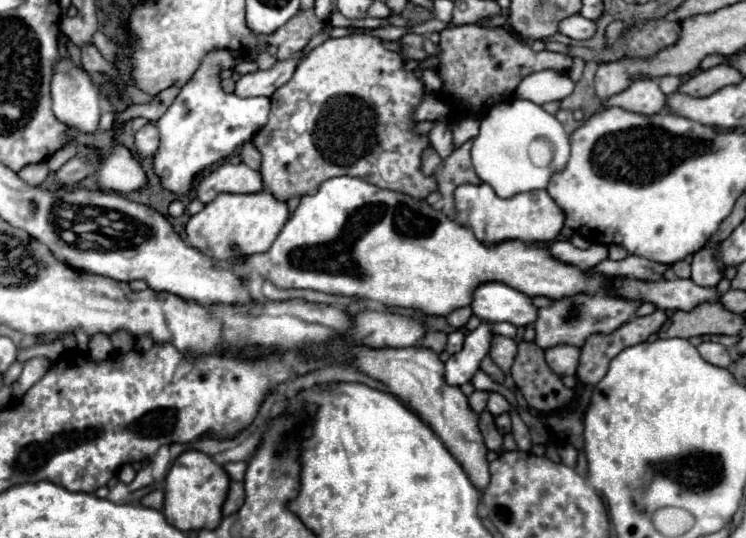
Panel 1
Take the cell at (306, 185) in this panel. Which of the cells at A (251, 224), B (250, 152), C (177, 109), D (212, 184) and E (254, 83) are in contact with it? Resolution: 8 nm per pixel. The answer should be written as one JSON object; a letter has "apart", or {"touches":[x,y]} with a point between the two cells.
{"A":{"touches":[274,197]},"B":{"touches":[260,152]},"C":{"touches":[267,120]},"D":{"touches":[262,178]},"E":{"touches":[286,81]}}

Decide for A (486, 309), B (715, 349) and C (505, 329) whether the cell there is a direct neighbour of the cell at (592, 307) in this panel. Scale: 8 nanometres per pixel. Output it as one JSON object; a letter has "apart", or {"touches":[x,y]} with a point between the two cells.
{"A":{"touches":[537,316]},"B":"apart","C":"apart"}

